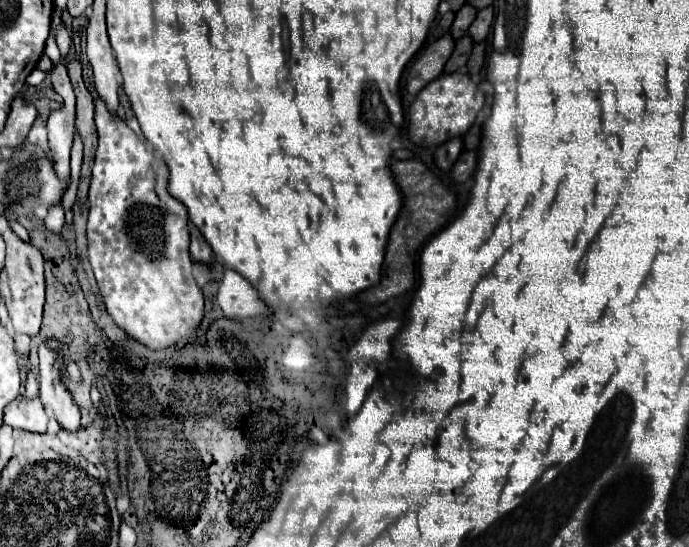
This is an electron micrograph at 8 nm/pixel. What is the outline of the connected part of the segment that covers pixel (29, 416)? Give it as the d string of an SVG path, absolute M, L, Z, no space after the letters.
M19 395L17 399L13 399L3 415L5 425L13 427L13 429L25 429L25 431L33 431L33 433L45 433L47 431L47 413L43 409L43 403L39 397L35 399L27 399L25 395Z

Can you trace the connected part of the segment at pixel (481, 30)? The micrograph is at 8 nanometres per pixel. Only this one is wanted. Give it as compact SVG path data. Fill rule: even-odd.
M487 7L487 9L481 9L479 13L477 13L477 17L475 17L475 21L471 23L471 27L469 27L469 37L475 41L475 43L481 43L485 37L487 37L487 33L489 33L489 29L491 29L491 23L493 23L493 9L491 7Z

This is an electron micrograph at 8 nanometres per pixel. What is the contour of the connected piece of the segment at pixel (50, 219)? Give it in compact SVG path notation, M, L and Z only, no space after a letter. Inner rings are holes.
M61 203L59 205L51 205L51 209L49 209L47 217L45 217L47 229L53 231L53 233L59 233L63 223L65 223L65 219L63 219L63 205Z

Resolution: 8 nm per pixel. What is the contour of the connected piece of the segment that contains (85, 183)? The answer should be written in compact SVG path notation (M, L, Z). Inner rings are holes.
M71 61L67 63L69 69L69 77L73 83L73 91L77 97L77 127L79 133L83 137L85 143L85 155L83 155L83 167L81 167L81 179L79 179L79 191L77 191L77 199L85 201L87 199L87 189L89 189L89 181L91 181L91 167L93 167L93 159L95 159L95 145L97 145L97 133L95 133L95 121L93 121L93 97L89 95L83 79L81 79L81 65L79 61Z

